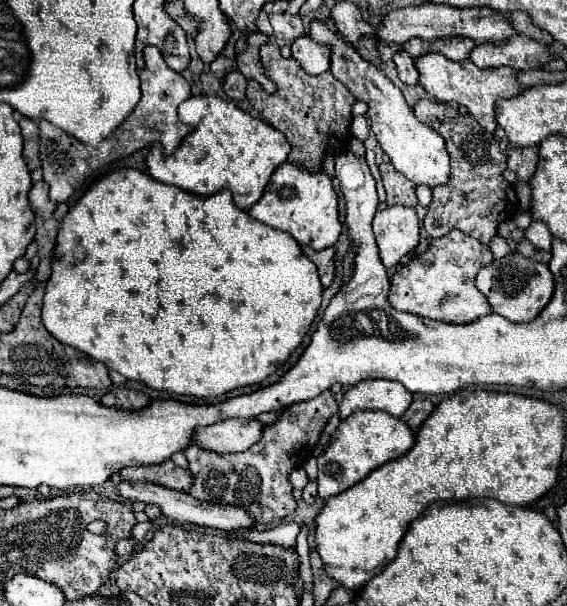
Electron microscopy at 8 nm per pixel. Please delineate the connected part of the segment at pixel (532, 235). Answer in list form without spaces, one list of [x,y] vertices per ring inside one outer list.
[[[531,220],[529,228],[525,230],[525,238],[541,250],[551,250],[551,232],[547,232],[547,226],[539,220]]]

